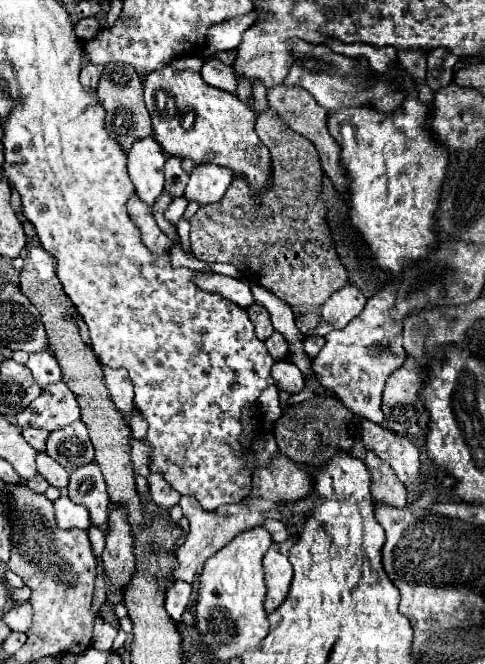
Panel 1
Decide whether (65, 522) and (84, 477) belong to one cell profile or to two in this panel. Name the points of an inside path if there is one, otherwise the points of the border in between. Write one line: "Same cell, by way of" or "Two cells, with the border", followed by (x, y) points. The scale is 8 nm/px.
Two cells, with the border (66, 492), (73, 502), (83, 505), (88, 509), (93, 524)

